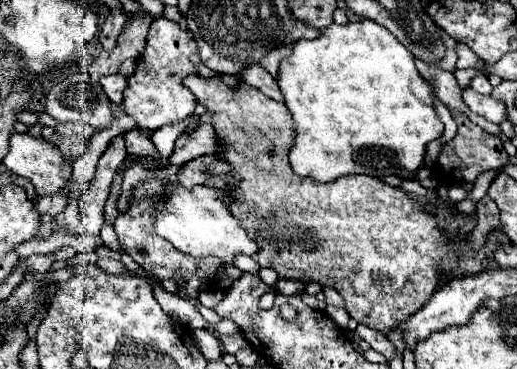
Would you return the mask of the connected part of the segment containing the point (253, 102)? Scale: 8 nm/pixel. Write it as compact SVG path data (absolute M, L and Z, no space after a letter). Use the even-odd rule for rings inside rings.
M188 75L182 83L212 115L212 125L220 145L214 155L230 163L230 175L234 179L242 177L242 187L228 193L232 197L228 209L240 221L240 227L248 237L256 241L258 255L252 257L260 267L274 269L282 279L298 279L302 283L314 281L334 287L342 295L350 317L386 335L388 329L402 323L406 315L426 305L440 281L438 269L454 269L458 265L440 223L410 199L402 187L390 187L370 175L350 175L350 178L365 178L366 187L364 183L360 185L360 181L314 183L294 175L286 159L286 151L294 139L294 123L290 123L290 113L284 103L268 99L262 91L244 81L238 87L230 87L220 75L210 79Z

